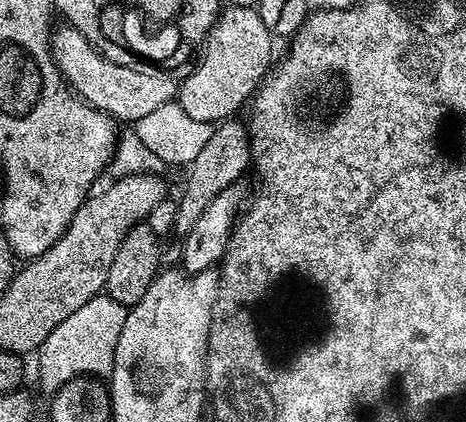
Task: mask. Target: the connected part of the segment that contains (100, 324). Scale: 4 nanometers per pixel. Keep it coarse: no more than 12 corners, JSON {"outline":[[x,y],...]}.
{"outline":[[101,293],[35,354],[47,394],[108,377],[126,305]]}

